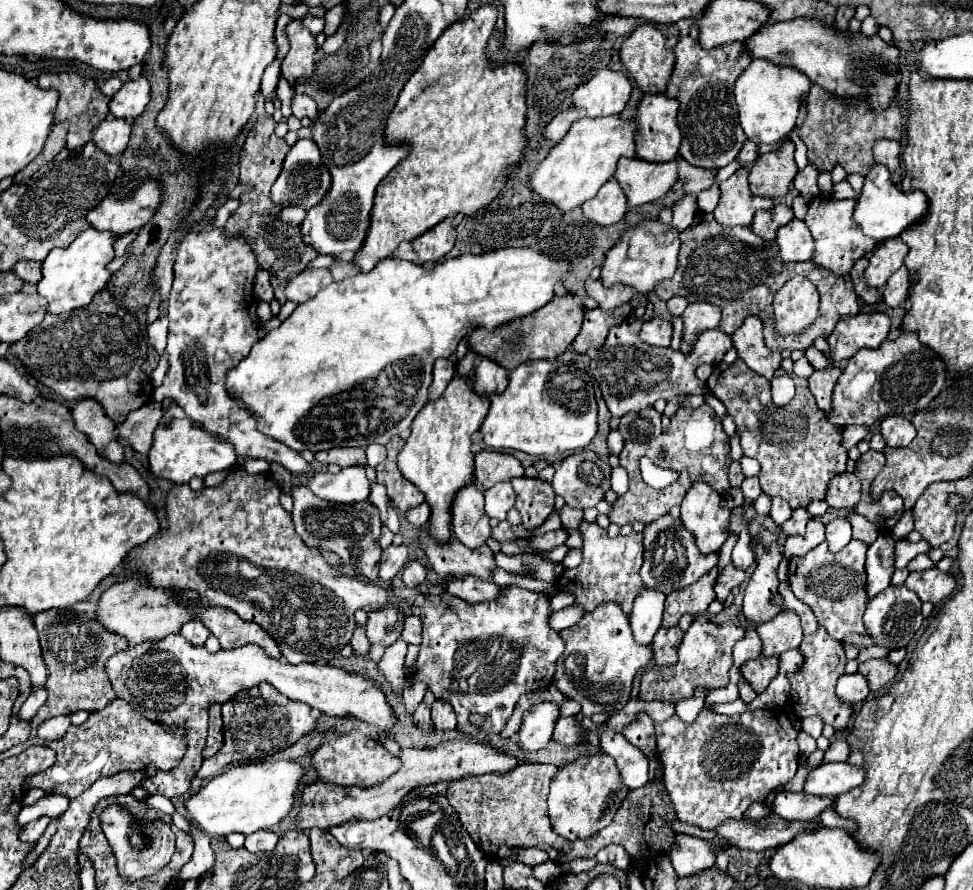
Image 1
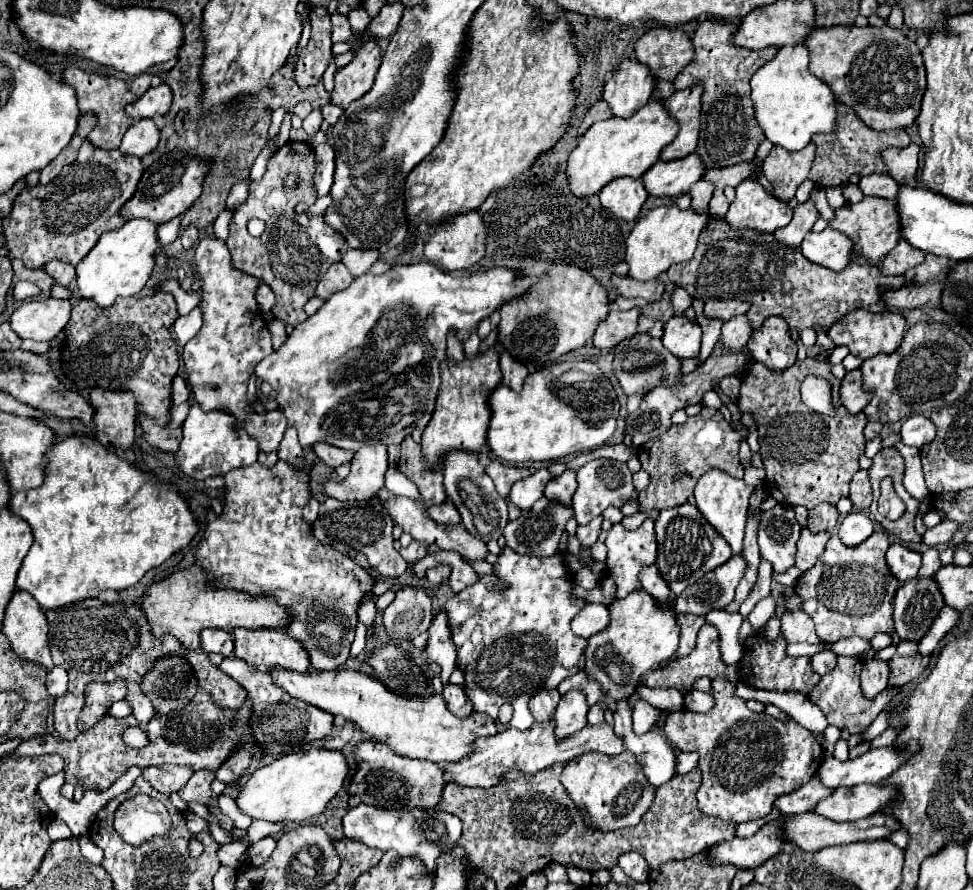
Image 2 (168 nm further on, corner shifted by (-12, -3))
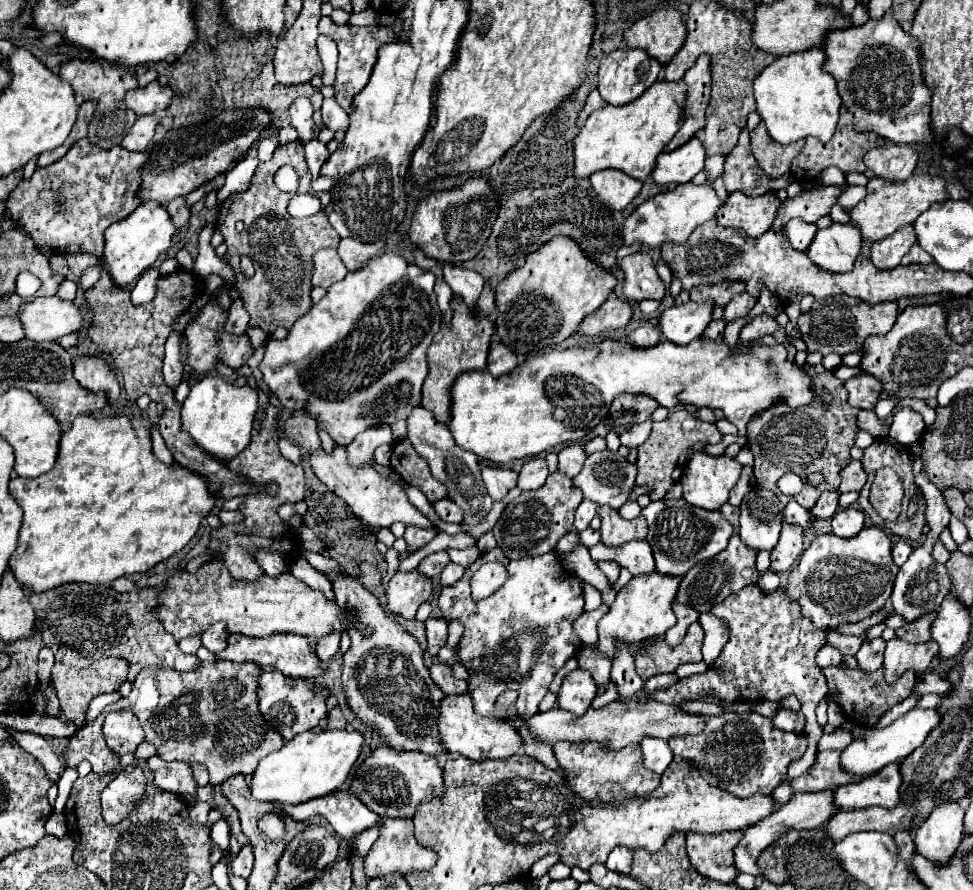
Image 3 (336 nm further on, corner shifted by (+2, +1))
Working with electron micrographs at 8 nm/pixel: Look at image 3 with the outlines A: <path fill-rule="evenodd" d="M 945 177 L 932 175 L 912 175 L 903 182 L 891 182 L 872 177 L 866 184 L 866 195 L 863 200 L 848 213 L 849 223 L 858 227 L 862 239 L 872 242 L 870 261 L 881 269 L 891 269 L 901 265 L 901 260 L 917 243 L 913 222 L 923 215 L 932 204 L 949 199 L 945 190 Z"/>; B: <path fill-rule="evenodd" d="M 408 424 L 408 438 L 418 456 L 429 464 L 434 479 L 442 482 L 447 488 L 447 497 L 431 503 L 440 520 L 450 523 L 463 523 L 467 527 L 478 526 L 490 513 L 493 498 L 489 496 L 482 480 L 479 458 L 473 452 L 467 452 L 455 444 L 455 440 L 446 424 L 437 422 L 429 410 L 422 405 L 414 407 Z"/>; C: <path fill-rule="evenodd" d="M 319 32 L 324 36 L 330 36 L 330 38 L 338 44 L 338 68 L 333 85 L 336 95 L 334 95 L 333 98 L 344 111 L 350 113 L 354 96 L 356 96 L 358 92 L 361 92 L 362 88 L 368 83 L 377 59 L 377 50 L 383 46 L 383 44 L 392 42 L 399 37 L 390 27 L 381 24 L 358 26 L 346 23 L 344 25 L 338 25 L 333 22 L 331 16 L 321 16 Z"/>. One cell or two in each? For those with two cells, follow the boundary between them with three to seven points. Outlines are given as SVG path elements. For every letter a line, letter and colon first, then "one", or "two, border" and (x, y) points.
A: two, border (912, 225), (904, 225), (886, 237), (872, 243)
B: two, border (446, 497), (449, 497), (461, 509), (463, 522)
C: one

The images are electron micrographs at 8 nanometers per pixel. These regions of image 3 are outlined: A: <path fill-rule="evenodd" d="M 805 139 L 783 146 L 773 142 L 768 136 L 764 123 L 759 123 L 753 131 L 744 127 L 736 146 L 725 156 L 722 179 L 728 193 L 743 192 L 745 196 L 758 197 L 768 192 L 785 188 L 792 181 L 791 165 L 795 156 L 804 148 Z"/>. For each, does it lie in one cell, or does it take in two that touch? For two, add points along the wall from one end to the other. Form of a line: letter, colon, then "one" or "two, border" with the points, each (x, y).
A: two, border (749, 132), (750, 149), (759, 167), (772, 178), (786, 174), (790, 175)

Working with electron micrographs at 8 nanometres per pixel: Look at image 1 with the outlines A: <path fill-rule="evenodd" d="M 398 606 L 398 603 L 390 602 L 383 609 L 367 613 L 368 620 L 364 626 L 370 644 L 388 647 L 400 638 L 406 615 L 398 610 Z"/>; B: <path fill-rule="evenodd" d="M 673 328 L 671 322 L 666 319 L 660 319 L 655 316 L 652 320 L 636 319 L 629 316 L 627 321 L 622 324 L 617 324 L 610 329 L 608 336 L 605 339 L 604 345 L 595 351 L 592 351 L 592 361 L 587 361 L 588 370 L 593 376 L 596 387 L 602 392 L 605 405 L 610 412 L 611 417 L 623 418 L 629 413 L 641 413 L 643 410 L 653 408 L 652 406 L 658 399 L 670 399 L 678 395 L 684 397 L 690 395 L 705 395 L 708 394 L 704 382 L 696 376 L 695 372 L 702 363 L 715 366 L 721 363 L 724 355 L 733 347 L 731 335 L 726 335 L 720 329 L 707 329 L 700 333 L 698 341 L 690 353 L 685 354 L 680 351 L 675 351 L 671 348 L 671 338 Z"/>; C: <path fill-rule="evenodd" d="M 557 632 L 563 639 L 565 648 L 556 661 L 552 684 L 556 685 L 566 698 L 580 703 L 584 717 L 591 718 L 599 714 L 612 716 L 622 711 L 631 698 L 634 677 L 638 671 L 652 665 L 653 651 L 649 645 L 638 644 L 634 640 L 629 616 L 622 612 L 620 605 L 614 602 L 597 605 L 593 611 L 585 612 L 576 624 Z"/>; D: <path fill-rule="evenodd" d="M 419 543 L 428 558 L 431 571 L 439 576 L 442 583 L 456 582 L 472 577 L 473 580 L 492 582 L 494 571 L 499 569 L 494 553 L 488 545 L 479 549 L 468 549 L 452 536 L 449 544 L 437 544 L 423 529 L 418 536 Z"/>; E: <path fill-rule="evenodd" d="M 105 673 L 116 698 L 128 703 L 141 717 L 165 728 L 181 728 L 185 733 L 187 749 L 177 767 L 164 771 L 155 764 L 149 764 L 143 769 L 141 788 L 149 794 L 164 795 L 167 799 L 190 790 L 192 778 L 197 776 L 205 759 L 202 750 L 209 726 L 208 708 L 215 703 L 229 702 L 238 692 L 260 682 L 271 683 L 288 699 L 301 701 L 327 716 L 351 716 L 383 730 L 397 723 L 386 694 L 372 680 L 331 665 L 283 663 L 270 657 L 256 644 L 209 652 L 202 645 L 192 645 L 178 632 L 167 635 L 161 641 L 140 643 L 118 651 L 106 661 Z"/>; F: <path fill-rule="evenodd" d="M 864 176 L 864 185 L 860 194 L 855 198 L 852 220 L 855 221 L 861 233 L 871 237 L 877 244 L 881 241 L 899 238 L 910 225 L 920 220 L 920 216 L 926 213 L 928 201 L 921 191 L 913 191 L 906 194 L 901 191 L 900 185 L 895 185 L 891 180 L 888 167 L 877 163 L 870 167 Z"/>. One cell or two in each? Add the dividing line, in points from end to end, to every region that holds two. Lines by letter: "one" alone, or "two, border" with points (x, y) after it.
A: one
B: two, border (644, 322), (640, 327), (638, 337), (652, 346), (670, 348)
C: one
D: one
E: one
F: one

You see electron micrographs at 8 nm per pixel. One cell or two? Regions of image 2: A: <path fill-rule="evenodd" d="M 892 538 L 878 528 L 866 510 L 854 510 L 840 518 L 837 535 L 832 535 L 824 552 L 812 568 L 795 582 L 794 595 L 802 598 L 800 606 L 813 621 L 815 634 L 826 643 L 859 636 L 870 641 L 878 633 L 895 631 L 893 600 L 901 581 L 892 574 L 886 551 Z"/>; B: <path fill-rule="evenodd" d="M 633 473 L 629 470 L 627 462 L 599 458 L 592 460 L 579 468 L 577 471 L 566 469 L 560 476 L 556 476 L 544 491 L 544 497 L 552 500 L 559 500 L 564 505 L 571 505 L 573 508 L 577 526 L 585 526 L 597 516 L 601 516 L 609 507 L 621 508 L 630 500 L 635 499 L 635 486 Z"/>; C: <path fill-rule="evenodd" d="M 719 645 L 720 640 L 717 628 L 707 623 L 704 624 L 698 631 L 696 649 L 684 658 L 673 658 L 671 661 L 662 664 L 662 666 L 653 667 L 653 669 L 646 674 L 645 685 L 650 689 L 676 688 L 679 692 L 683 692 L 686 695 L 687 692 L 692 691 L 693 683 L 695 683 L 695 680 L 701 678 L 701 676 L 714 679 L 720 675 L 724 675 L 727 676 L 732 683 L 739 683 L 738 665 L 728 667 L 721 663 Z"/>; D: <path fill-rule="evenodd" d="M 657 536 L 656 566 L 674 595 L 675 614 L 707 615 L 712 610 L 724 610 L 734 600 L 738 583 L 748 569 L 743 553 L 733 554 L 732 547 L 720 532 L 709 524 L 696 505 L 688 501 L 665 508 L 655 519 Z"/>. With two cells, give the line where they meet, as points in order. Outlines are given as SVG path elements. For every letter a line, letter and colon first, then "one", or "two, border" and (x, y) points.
A: two, border (877, 529), (856, 545), (845, 544), (837, 534)
B: two, border (577, 471), (577, 484), (571, 496), (571, 504)
C: one
D: two, border (733, 554), (714, 569), (704, 573), (674, 597)

